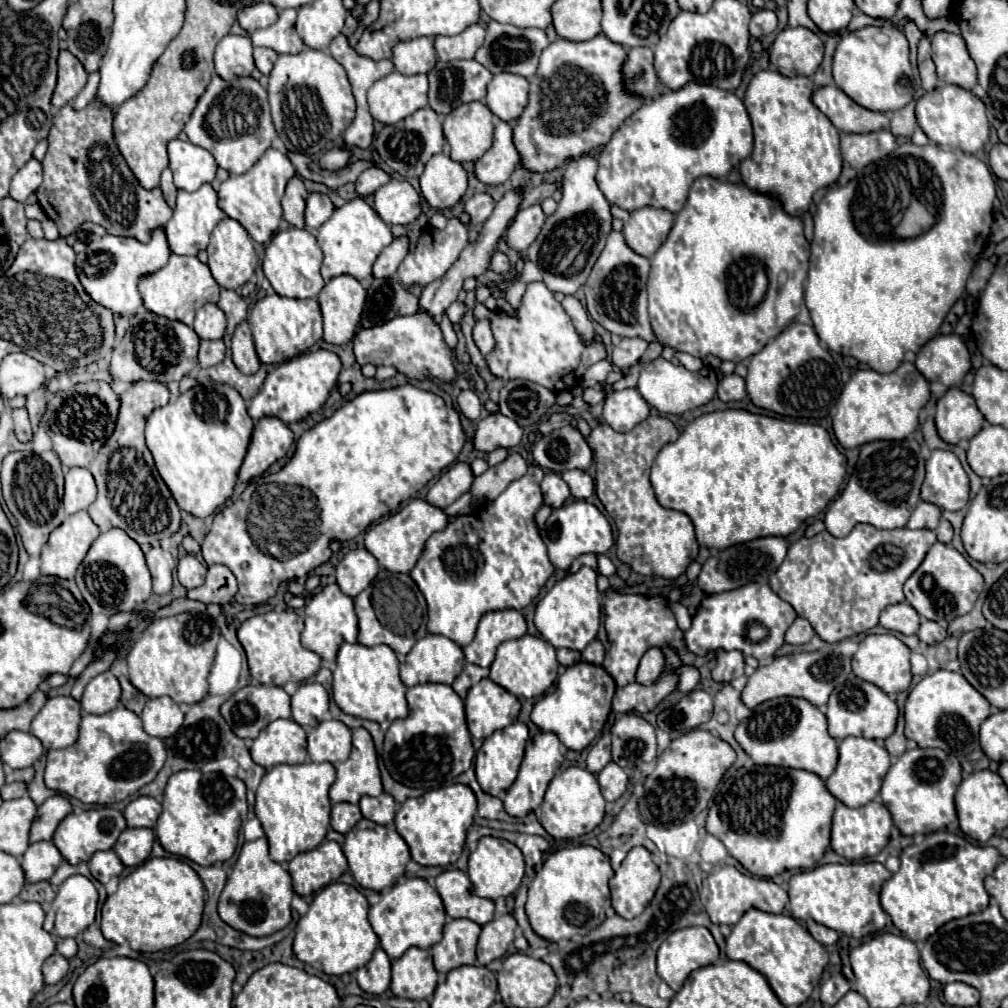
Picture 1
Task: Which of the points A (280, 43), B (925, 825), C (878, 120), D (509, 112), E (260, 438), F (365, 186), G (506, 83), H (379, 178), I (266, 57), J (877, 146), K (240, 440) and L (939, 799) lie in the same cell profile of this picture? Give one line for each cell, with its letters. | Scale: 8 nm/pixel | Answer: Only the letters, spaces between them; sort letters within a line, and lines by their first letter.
A
B L
C
D G
E
F H
I
J
K

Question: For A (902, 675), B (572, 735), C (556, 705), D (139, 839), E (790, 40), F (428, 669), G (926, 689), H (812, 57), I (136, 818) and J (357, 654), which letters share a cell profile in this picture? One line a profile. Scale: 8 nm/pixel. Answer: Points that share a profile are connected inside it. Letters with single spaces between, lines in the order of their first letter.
A
B C
D
E H
F
G
I
J

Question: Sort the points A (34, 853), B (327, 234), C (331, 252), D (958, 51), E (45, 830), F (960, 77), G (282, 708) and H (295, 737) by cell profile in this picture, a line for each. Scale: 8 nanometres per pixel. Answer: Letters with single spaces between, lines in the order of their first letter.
A
B C
D F
E
G
H

